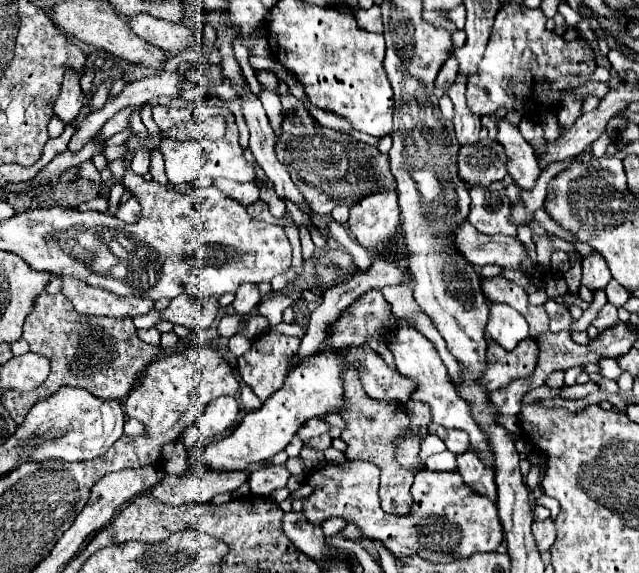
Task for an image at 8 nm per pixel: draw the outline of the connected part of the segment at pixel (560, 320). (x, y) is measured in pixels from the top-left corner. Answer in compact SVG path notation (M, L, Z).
M550 299L550 301L546 303L546 309L548 309L548 315L550 315L550 330L554 331L554 333L558 333L558 331L568 331L570 325L574 323L574 319L572 319L570 313L568 313L568 309L562 307L562 305L558 305L556 301Z

